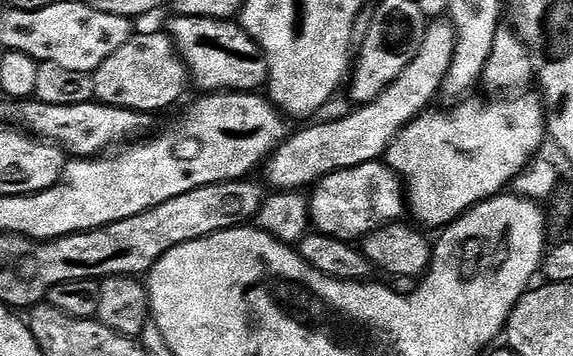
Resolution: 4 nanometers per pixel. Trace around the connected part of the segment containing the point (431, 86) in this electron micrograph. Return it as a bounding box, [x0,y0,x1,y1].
[263,18,457,192]

